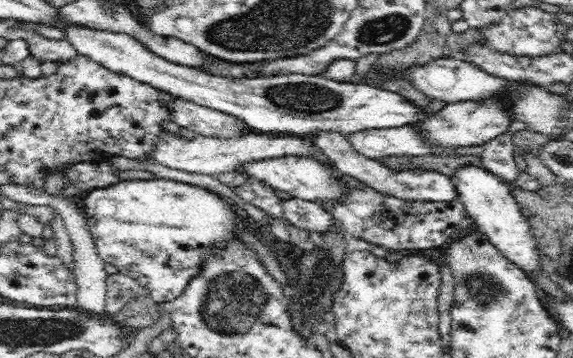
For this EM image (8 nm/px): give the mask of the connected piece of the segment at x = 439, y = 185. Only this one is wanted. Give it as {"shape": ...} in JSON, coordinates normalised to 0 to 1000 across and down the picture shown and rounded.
{"shape":[[[555,369],[548,374],[551,413],[560,416],[569,439],[581,455],[592,489],[606,489],[656,528],[656,534],[702,553],[709,561],[789,561],[799,553],[792,500],[763,478],[742,475],[733,466],[721,475],[684,478],[674,466],[665,447],[637,439],[614,413],[606,380],[586,369]]]}

